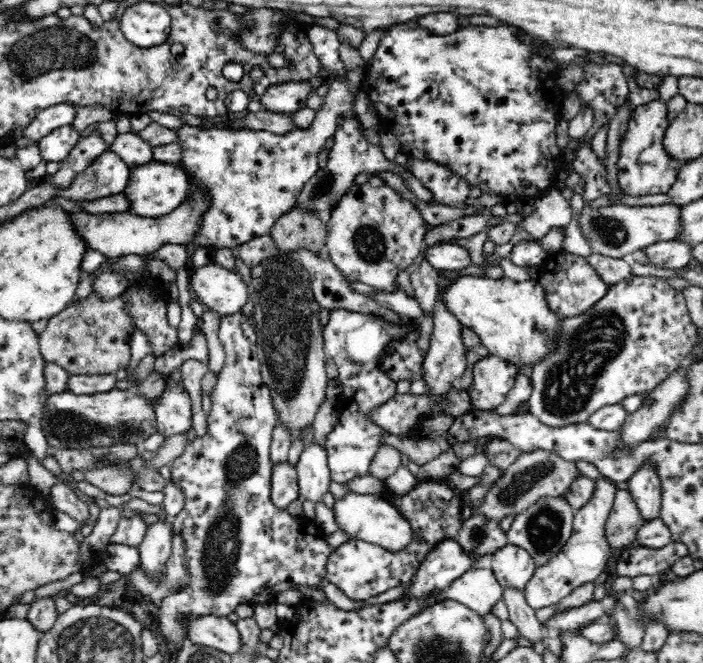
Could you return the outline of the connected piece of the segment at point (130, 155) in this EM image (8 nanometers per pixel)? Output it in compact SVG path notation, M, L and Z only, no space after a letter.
M133 132L118 133L109 146L109 150L118 154L129 167L152 162L152 148L146 139Z

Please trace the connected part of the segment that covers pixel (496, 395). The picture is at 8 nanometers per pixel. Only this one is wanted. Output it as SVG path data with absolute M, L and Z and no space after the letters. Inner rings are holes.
M486 355L473 366L470 398L474 407L494 410L504 404L508 392L514 388L518 366L498 355Z

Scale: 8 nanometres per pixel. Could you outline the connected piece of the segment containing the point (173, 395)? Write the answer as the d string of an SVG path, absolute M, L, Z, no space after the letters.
M166 380L166 388L156 401L156 426L169 439L192 428L192 402L182 382Z

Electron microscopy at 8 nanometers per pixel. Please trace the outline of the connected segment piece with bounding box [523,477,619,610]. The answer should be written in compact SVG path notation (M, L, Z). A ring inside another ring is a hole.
M607 477L596 480L596 490L593 497L574 514L572 536L560 549L560 552L546 564L539 566L528 584L524 587L527 603L534 609L546 608L559 603L568 596L575 588L587 582L597 582L604 572L608 558L610 558L611 546L605 535L605 522L612 510L614 496L616 496L617 484Z

